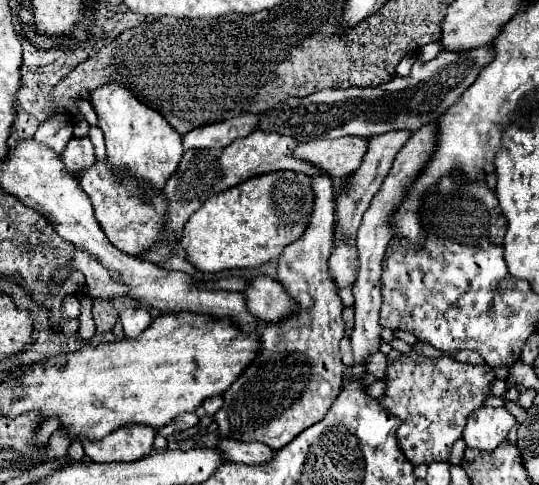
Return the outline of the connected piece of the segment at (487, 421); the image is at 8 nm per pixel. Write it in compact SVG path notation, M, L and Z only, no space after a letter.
M480 407L474 411L464 427L464 441L472 449L492 451L506 437L516 419L504 407Z

